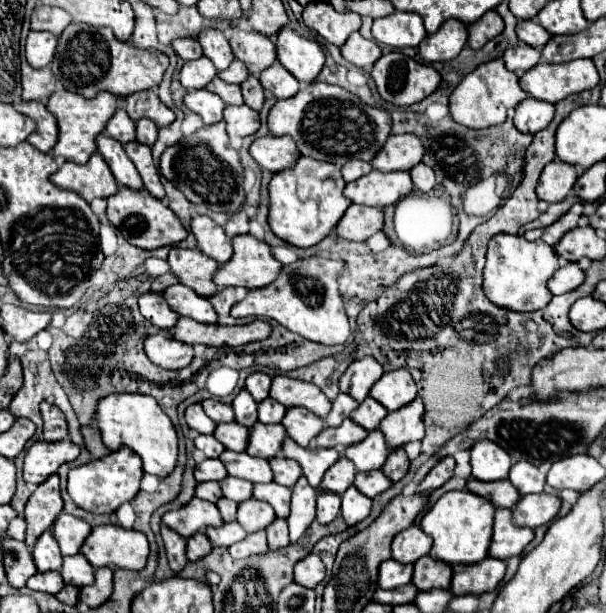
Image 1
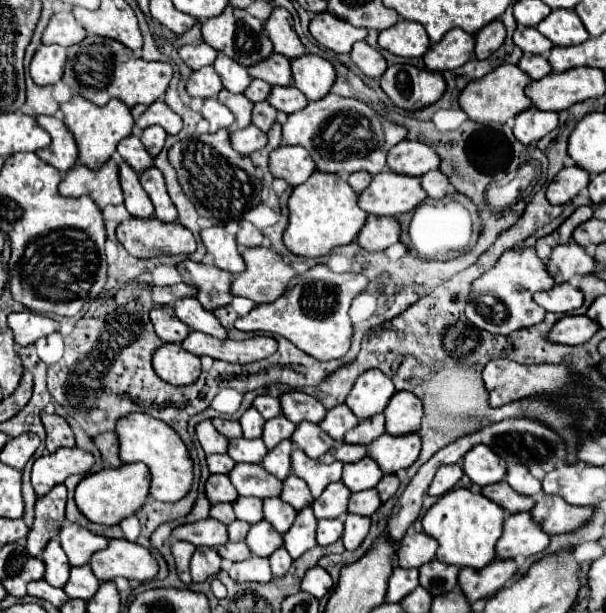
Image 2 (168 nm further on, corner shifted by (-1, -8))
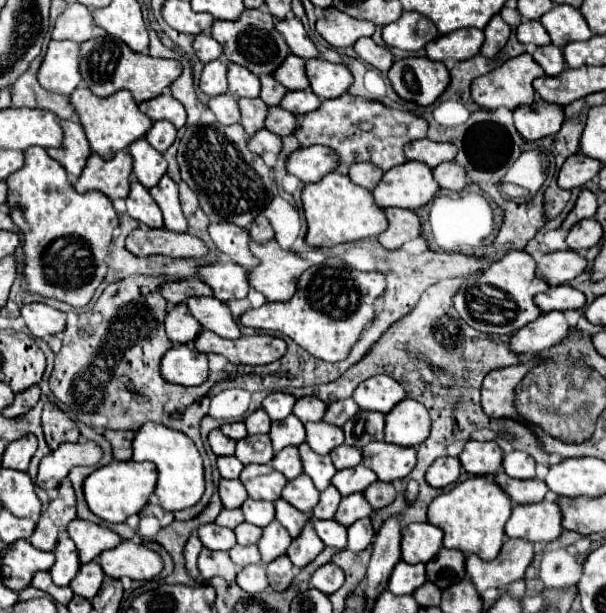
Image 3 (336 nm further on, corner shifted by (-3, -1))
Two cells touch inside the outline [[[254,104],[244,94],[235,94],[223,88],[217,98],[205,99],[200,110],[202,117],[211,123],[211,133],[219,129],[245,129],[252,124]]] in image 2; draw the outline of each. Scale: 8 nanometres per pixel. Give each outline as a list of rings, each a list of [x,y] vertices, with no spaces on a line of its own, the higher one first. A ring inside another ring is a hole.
[[[223,88],[217,96],[219,102],[226,105],[234,115],[234,128],[245,129],[252,124],[252,109],[254,104],[244,94],[235,94]]]
[[[217,98],[205,99],[205,105],[200,111],[202,117],[211,123],[211,133],[234,126],[233,113]]]

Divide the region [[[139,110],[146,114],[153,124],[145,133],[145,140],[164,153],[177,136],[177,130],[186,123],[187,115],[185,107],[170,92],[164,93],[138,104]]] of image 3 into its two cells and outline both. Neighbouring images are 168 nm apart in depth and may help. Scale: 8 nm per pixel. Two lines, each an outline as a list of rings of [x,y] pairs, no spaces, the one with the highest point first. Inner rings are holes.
[[[168,91],[146,102],[140,102],[138,108],[150,120],[168,120],[176,129],[180,129],[186,123],[185,107]]]
[[[168,120],[154,121],[150,130],[145,133],[145,140],[155,148],[155,150],[164,153],[177,136],[177,130]]]

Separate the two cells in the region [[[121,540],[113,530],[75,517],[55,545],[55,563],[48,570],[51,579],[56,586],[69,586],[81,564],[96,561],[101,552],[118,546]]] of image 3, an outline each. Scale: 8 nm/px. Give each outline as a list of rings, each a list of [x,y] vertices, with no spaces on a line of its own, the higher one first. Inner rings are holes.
[[[76,517],[69,522],[66,535],[73,540],[81,564],[96,561],[101,552],[118,546],[122,540],[113,530]]]
[[[67,535],[59,536],[54,549],[55,563],[51,566],[51,579],[56,586],[69,586],[71,580],[75,578],[81,562],[78,558],[76,546]]]

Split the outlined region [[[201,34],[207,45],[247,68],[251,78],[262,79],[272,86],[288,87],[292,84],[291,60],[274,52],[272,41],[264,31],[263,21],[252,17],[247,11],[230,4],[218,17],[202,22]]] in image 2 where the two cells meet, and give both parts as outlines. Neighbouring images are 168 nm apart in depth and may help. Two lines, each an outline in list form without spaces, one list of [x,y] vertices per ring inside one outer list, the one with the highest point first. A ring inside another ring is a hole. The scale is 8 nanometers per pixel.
[[[231,4],[218,17],[211,17],[211,19],[202,22],[201,34],[203,42],[245,68],[271,57],[274,52],[272,41],[264,31],[263,21],[252,17],[243,9],[233,7]]]
[[[280,53],[247,68],[251,78],[262,79],[272,86],[288,87],[292,84],[291,60]]]

